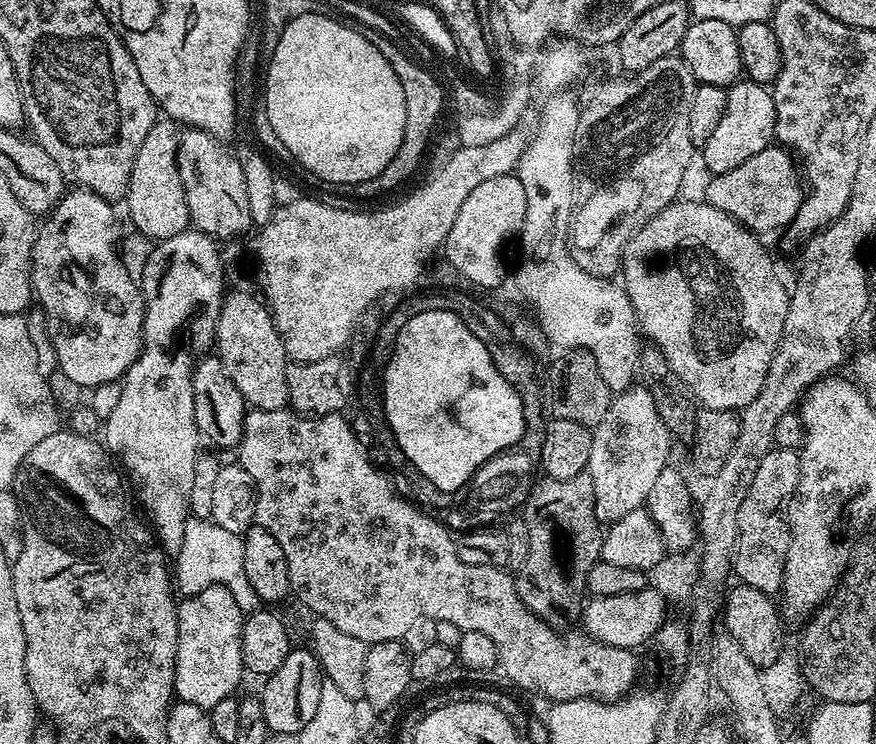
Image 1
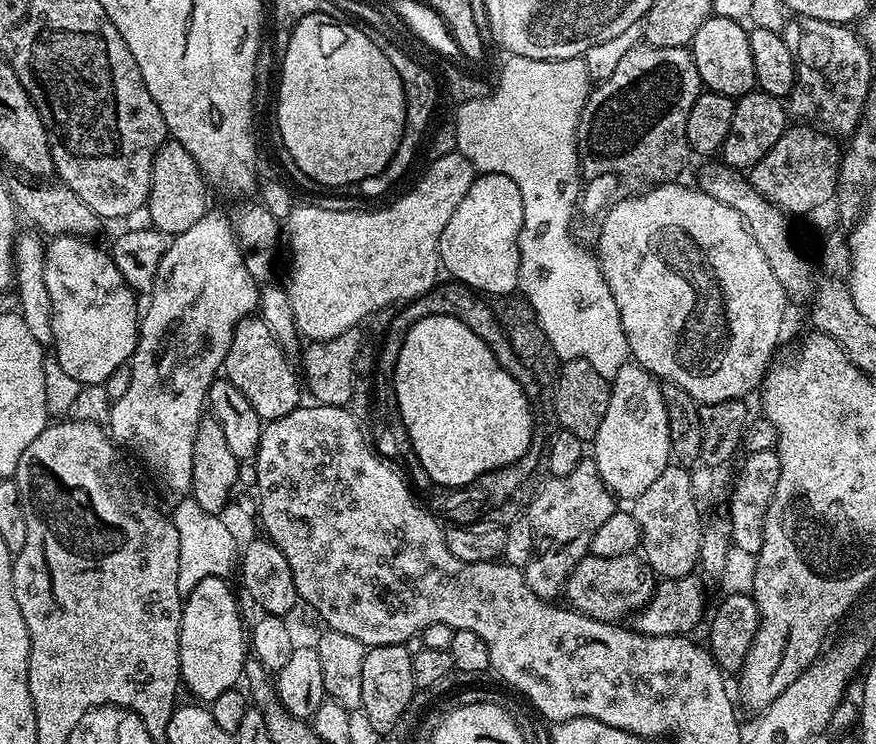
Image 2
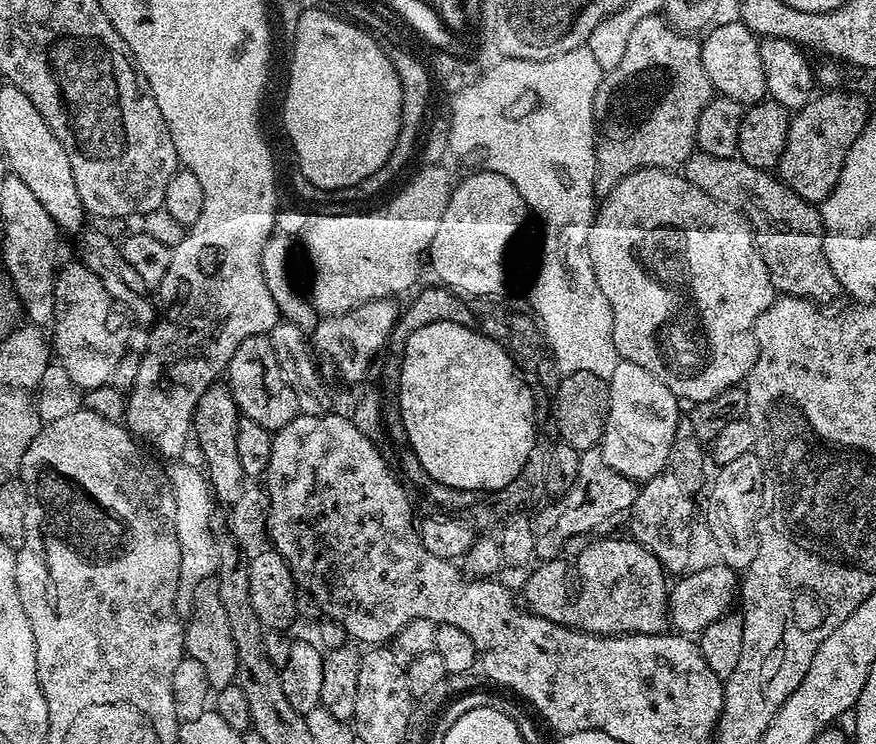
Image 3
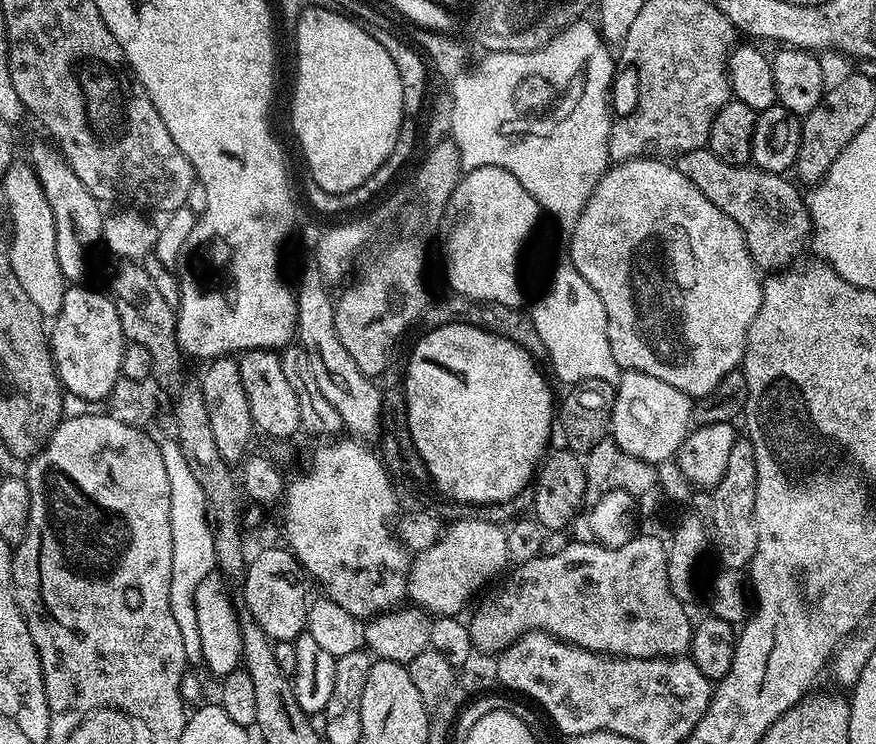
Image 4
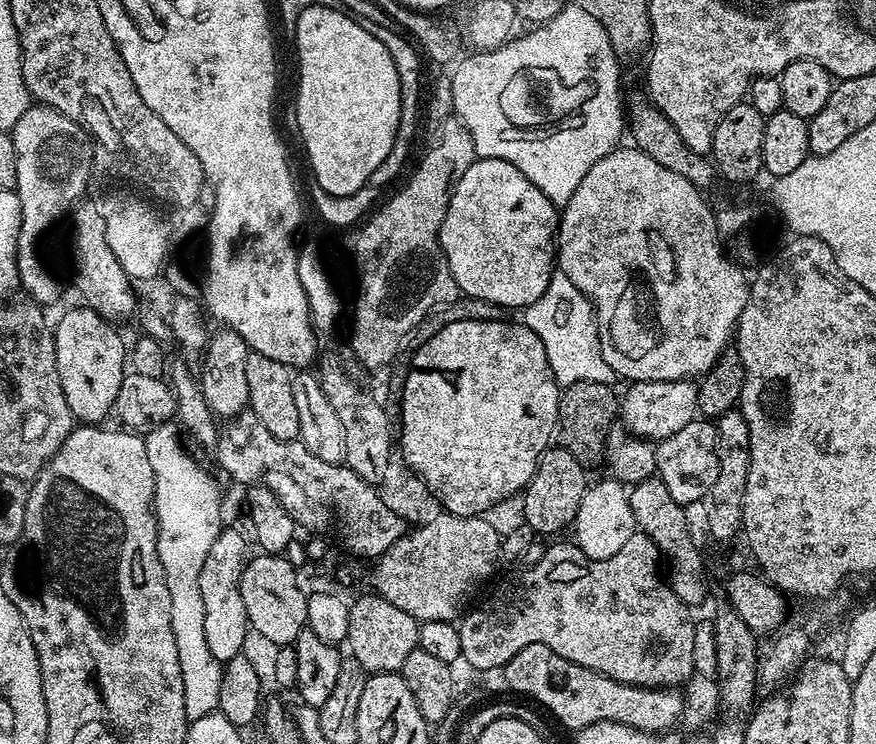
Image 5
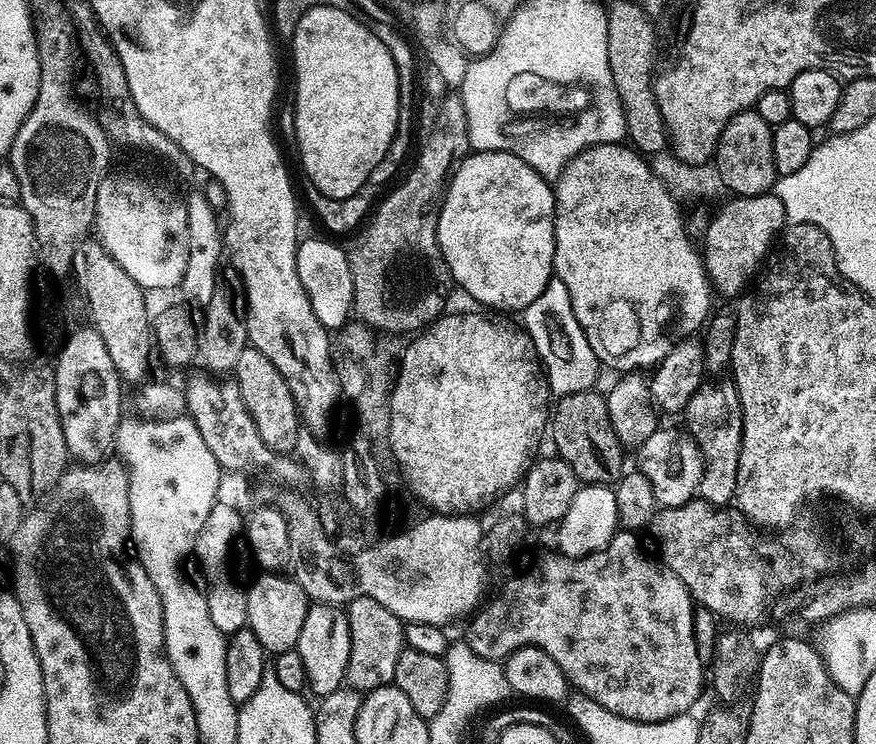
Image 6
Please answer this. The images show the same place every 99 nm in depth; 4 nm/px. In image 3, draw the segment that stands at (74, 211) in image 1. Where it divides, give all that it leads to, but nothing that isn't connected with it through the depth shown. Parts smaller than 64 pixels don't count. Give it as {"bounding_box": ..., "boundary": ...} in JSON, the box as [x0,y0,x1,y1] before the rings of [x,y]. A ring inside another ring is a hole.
{"bounding_box":[50,262,129,390],"boundary":[[[73,262],[56,272],[56,315],[50,332],[56,335],[54,356],[78,387],[89,390],[111,385],[118,360],[129,351],[129,313],[125,312],[108,287],[85,264]]]}

